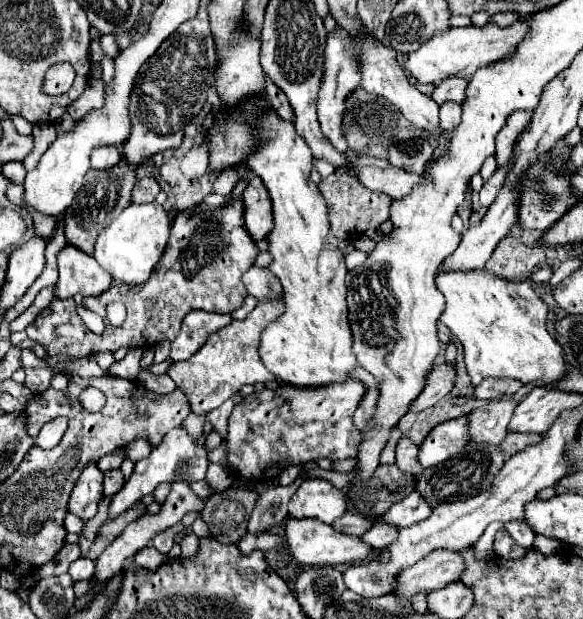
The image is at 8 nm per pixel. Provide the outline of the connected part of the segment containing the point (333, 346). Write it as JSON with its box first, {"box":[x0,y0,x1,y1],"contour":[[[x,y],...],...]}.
{"box":[245,108,357,386],"contour":[[[265,108],[265,110],[257,116],[257,120],[255,120],[255,136],[257,136],[259,140],[257,140],[255,150],[247,156],[245,166],[247,166],[247,170],[251,170],[255,176],[259,176],[259,178],[263,180],[263,186],[265,186],[269,198],[271,198],[275,226],[273,226],[273,230],[267,234],[269,254],[273,256],[273,260],[271,260],[271,264],[269,264],[269,270],[279,278],[279,282],[281,282],[281,286],[283,286],[283,302],[285,302],[285,312],[281,314],[281,318],[275,320],[275,322],[271,322],[271,324],[263,330],[263,334],[261,334],[261,346],[259,346],[261,360],[263,360],[263,364],[265,364],[279,380],[283,380],[283,382],[287,382],[287,384],[293,384],[293,386],[325,386],[325,384],[331,384],[331,382],[345,382],[345,380],[349,380],[349,372],[351,372],[353,368],[357,368],[357,360],[355,360],[355,356],[353,356],[353,352],[351,352],[353,338],[351,338],[351,328],[349,328],[349,320],[347,320],[347,302],[345,302],[345,292],[347,292],[347,288],[345,288],[345,274],[347,274],[347,268],[345,268],[345,256],[343,256],[337,248],[333,248],[333,246],[327,242],[327,232],[329,232],[329,208],[327,208],[325,198],[321,196],[317,184],[311,182],[313,154],[311,154],[307,142],[295,132],[295,126],[293,126],[289,120],[279,118],[279,114],[277,114],[273,108]]]}

